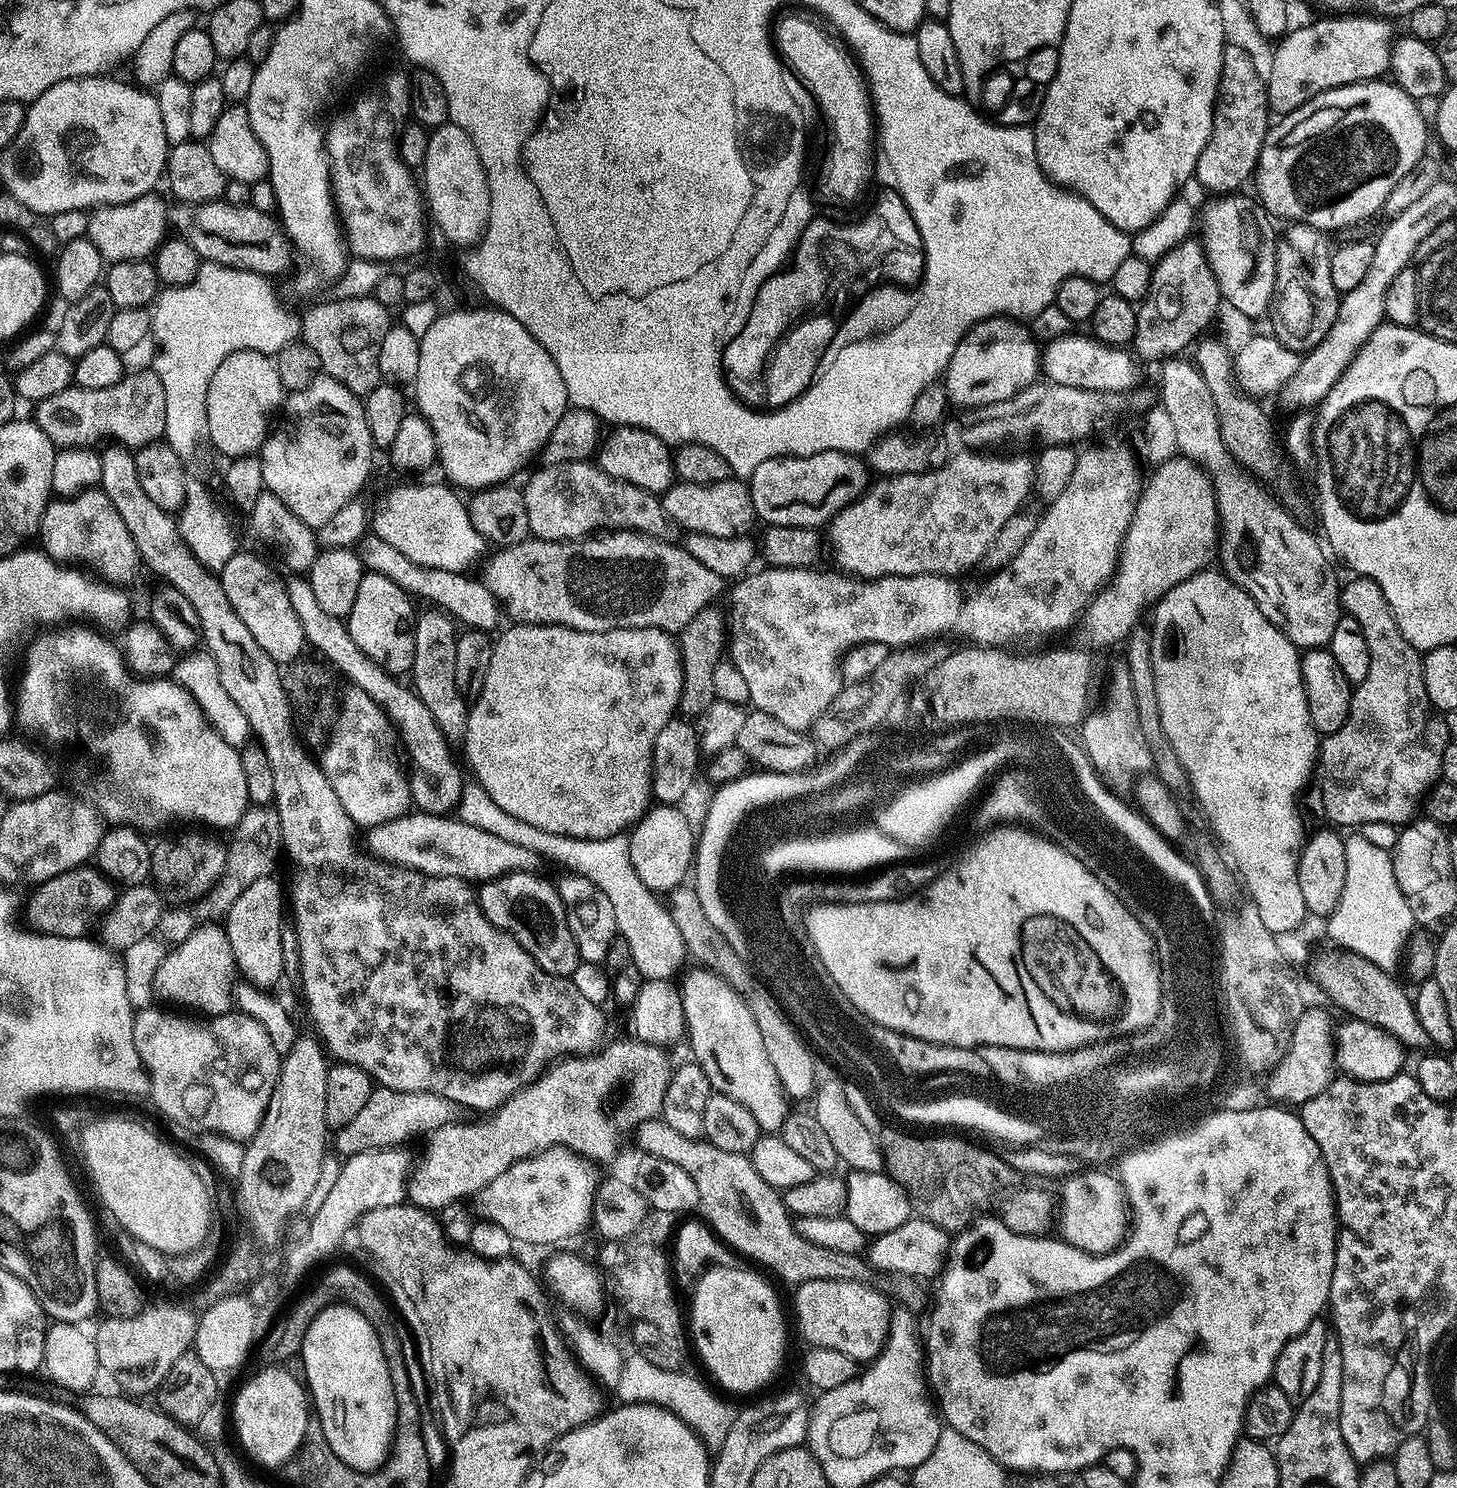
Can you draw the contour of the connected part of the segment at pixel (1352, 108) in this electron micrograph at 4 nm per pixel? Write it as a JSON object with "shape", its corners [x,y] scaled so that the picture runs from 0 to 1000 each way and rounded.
{"shape":[[[948,52],[910,60],[891,71],[891,74],[879,77],[876,80],[879,81],[871,85],[861,116],[861,131],[868,143],[879,145],[881,149],[898,151],[909,157],[946,143],[962,117],[979,104],[981,83],[977,81],[975,73],[965,60]]]}

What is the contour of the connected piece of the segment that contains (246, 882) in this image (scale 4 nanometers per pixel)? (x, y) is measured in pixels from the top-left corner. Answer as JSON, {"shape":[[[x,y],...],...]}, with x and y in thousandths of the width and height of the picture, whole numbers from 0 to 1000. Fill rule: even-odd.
{"shape":[[[172,542],[166,547],[166,550],[159,557],[155,567],[156,573],[155,574],[155,582],[151,589],[151,591],[139,603],[131,608],[130,612],[135,622],[143,622],[146,620],[151,620],[156,616],[158,609],[161,609],[163,601],[169,598],[176,590],[183,590],[187,588],[190,585],[189,577],[194,575],[194,568],[192,567],[192,554],[191,547],[186,542]]]}

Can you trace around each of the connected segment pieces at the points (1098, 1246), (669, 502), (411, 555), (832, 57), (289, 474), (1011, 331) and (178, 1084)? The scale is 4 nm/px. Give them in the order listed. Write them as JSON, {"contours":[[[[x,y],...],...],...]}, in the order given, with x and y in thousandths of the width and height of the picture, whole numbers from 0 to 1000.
{"contours":[[[[742,786],[728,796],[730,796],[728,798],[728,804],[726,801],[726,823],[728,820],[727,830],[730,835],[750,843],[763,841],[776,825],[776,815],[767,792],[756,786]]],[[[503,321],[489,325],[470,325],[463,324],[452,334],[456,345],[462,353],[469,354],[470,358],[490,359],[490,362],[504,362],[514,357],[516,349],[520,349],[516,339],[516,333],[510,322]]],[[[277,325],[270,329],[261,337],[261,342],[257,344],[254,355],[259,362],[290,381],[321,385],[329,378],[334,364],[331,359],[325,356],[321,339],[316,331],[312,327],[305,325]]],[[[554,10],[552,11],[538,11],[532,14],[531,16],[531,32],[534,36],[535,40],[537,41],[540,45],[544,46],[544,48],[546,52],[549,53],[549,56],[552,57],[553,60],[557,64],[559,72],[561,73],[561,78],[566,80],[566,86],[568,88],[568,100],[566,102],[566,108],[563,110],[563,116],[560,118],[560,129],[559,128],[559,132],[561,135],[563,134],[566,137],[569,137],[571,140],[582,140],[584,138],[588,138],[592,132],[596,128],[596,123],[598,121],[598,99],[600,102],[600,97],[603,94],[603,84],[600,80],[600,71],[598,69],[598,63],[596,60],[596,55],[593,53],[593,49],[590,48],[590,44],[587,38],[585,37],[584,34],[568,18],[562,19],[559,16],[561,14],[559,13],[555,12]]],[[[222,251],[216,254],[210,262],[200,264],[194,272],[194,280],[194,277],[195,283],[185,290],[177,304],[181,327],[190,333],[210,353],[218,356],[224,353],[232,343],[248,333],[247,330],[255,317],[257,299],[254,294],[254,286],[251,284],[248,267],[237,262],[235,257]]],[[[680,212],[668,219],[658,230],[655,238],[647,252],[647,259],[654,272],[660,272],[660,275],[672,276],[677,272],[688,270],[696,267],[699,263],[712,257],[715,250],[715,234],[706,224],[705,217],[696,215],[693,212]]],[[[97,677],[91,683],[92,702],[95,703],[95,708],[104,726],[103,739],[110,744],[111,749],[116,750],[126,758],[132,758],[135,762],[151,761],[165,767],[172,766],[180,754],[192,721],[194,711],[191,706],[188,706],[185,695],[183,695],[176,685],[164,679],[155,680],[153,683],[132,684],[123,679],[112,680],[104,677]]]]}

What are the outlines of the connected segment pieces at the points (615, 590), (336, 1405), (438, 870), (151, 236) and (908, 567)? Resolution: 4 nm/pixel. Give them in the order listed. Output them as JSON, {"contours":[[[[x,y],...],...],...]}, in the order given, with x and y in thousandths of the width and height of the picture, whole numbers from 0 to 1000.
{"contours":[[[[417,356],[397,363],[363,362],[358,366],[343,368],[331,386],[331,390],[356,418],[385,419],[406,425],[422,422],[454,422],[456,425],[466,426],[483,409],[492,405],[491,403],[498,392],[495,387],[490,386],[490,383],[474,375],[466,365],[461,365],[433,356]]],[[[228,876],[213,888],[205,911],[206,914],[209,913],[208,927],[216,944],[216,950],[221,956],[224,969],[226,969],[226,974],[229,974],[229,977],[232,977],[232,980],[235,980],[235,983],[243,988],[255,989],[260,987],[266,980],[269,966],[272,964],[273,959],[272,935],[268,929],[268,921],[257,891],[247,882],[246,878]]],[[[283,544],[279,548],[274,548],[268,552],[252,557],[251,562],[253,570],[252,572],[257,577],[272,583],[281,583],[293,589],[308,589],[322,593],[332,593],[340,589],[346,589],[348,586],[364,586],[370,584],[370,581],[372,581],[371,576],[361,571],[361,569],[353,569],[353,566],[347,566],[339,560],[334,560],[334,558],[328,558],[327,555],[323,555],[307,547],[299,548],[295,546]]],[[[107,130],[95,132],[86,137],[75,137],[67,140],[60,147],[60,161],[67,165],[72,175],[98,175],[104,173],[114,160],[117,153],[115,140],[116,138],[112,137]]],[[[681,302],[657,303],[654,308],[649,308],[648,313],[638,317],[630,319],[619,319],[618,320],[607,320],[596,325],[594,330],[585,338],[581,339],[575,346],[571,347],[567,353],[567,366],[571,368],[571,374],[574,376],[573,381],[577,385],[591,390],[605,390],[606,387],[653,387],[658,388],[658,384],[664,384],[678,371],[678,368],[684,363],[684,360],[695,349],[695,346],[703,339],[706,330],[712,325],[712,310],[708,306],[683,306]]]]}

